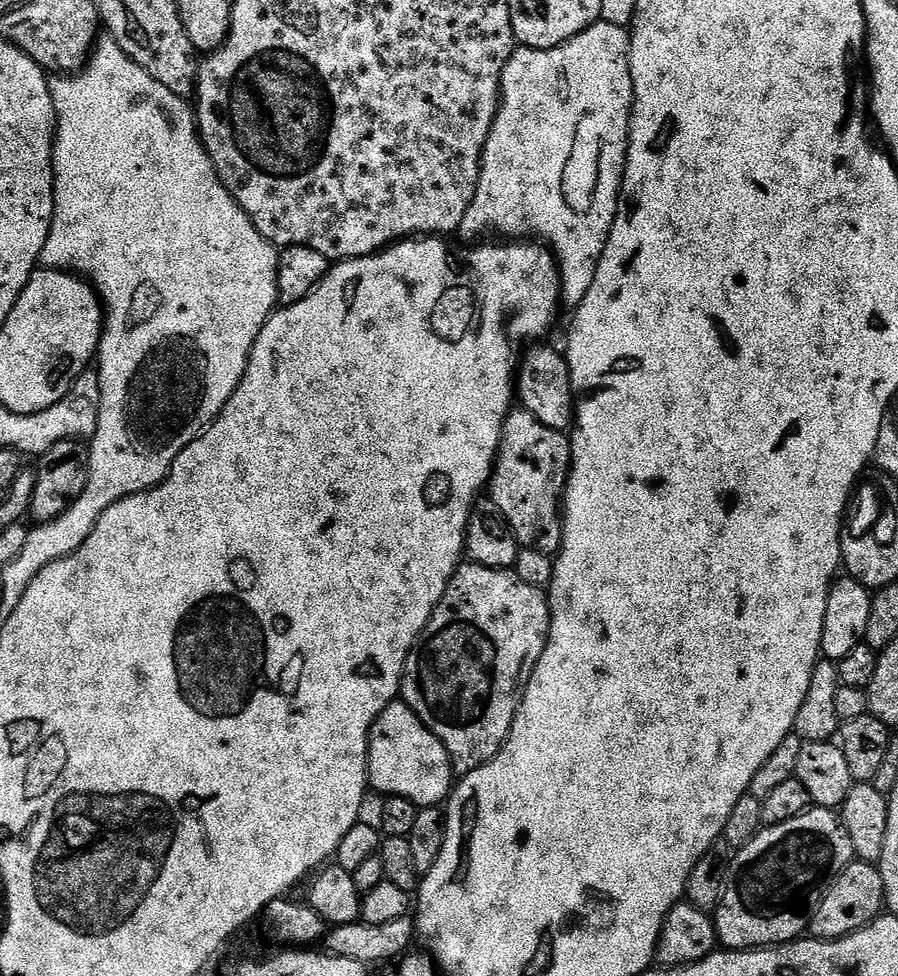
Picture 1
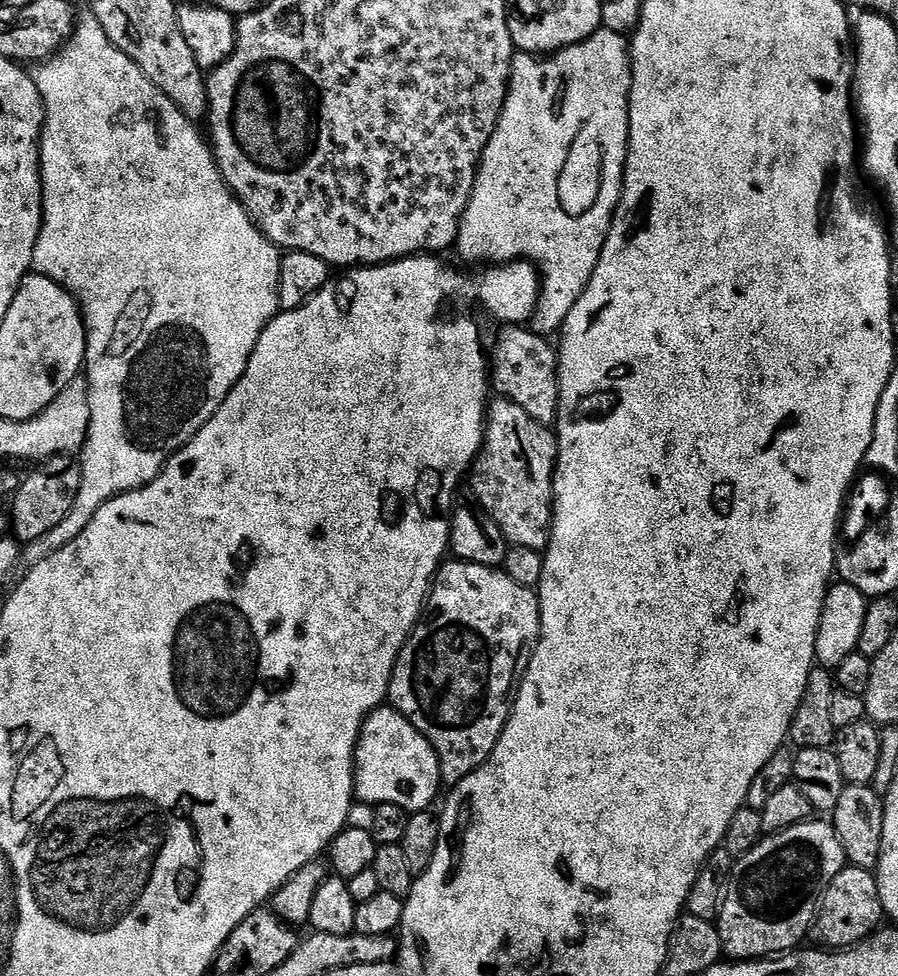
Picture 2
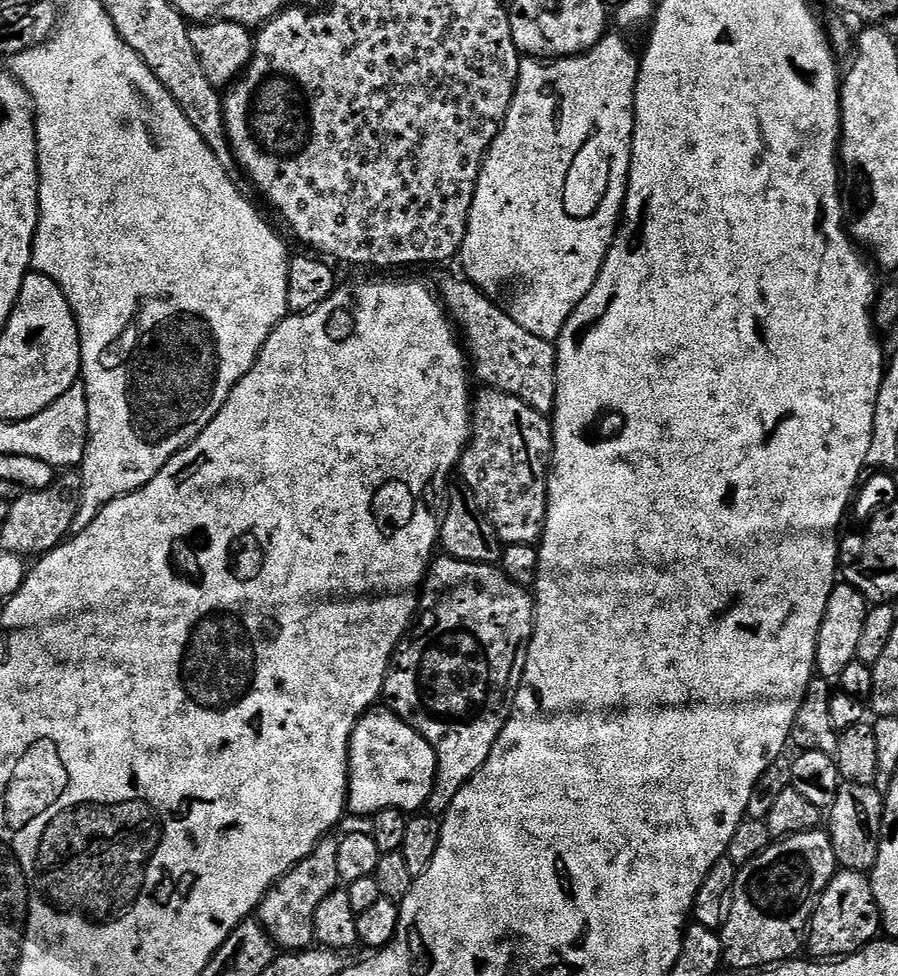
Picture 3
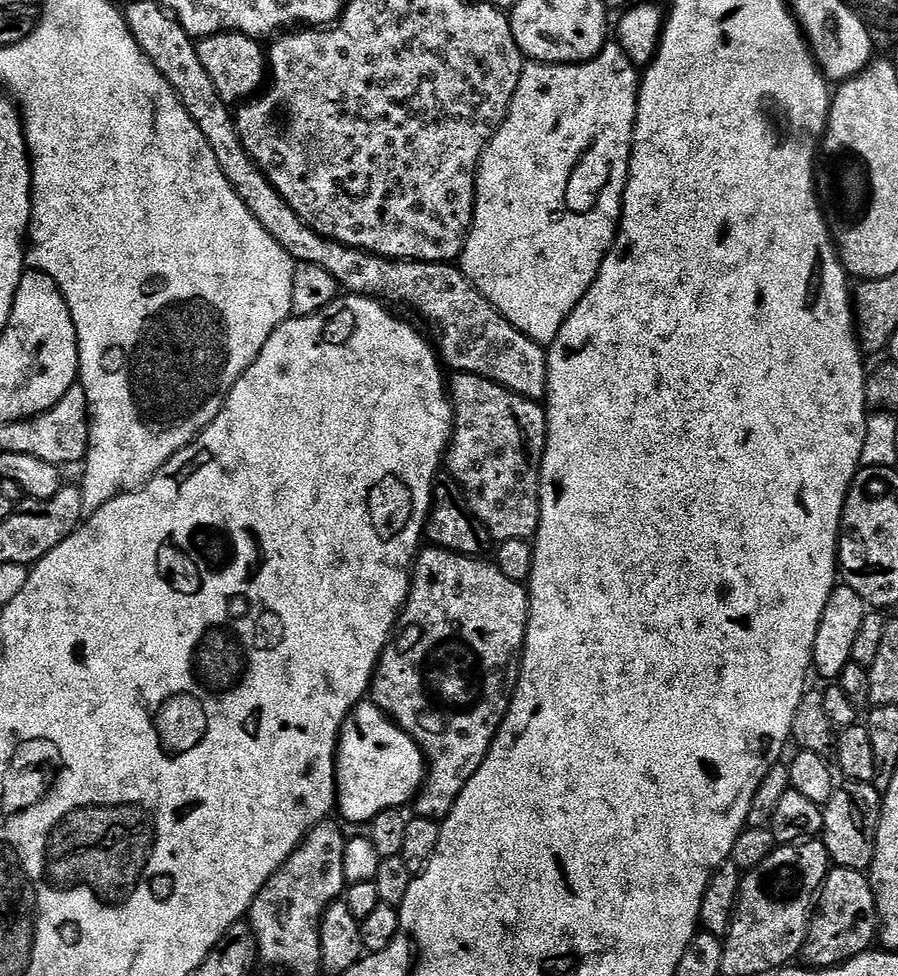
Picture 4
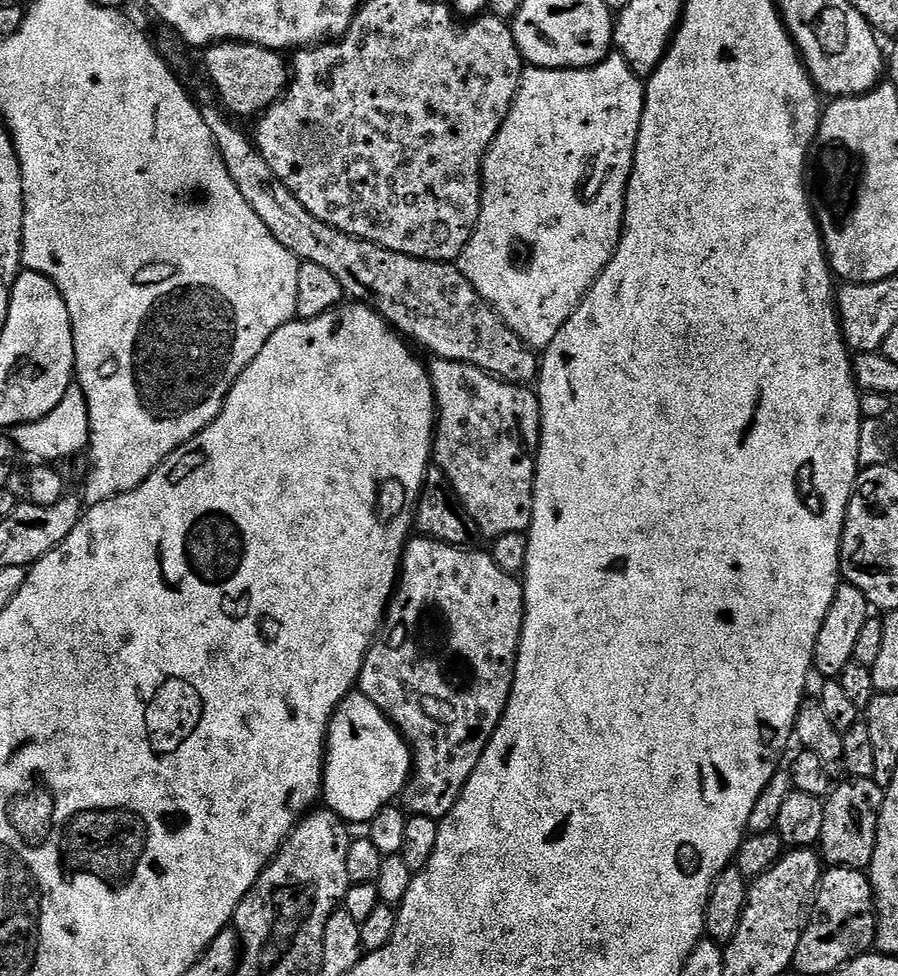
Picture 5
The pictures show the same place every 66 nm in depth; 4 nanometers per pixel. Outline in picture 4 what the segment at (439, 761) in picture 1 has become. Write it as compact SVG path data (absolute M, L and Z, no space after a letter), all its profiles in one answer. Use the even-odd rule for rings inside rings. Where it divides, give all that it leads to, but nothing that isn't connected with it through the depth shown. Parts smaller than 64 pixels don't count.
M371 702L353 708L336 745L336 802L352 824L367 825L382 810L404 808L415 801L426 779L426 757L387 712Z

